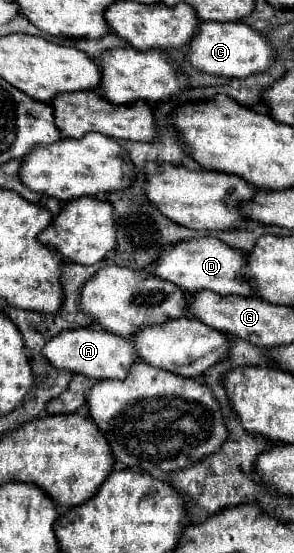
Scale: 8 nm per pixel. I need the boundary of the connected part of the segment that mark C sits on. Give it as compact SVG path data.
M201 21L201 29L197 31L197 37L193 39L193 45L189 45L189 51L185 59L199 71L211 73L211 75L223 75L223 77L249 77L253 73L263 73L273 63L273 49L265 41L263 35L259 35L255 29L243 25L243 23L215 23L215 21Z

